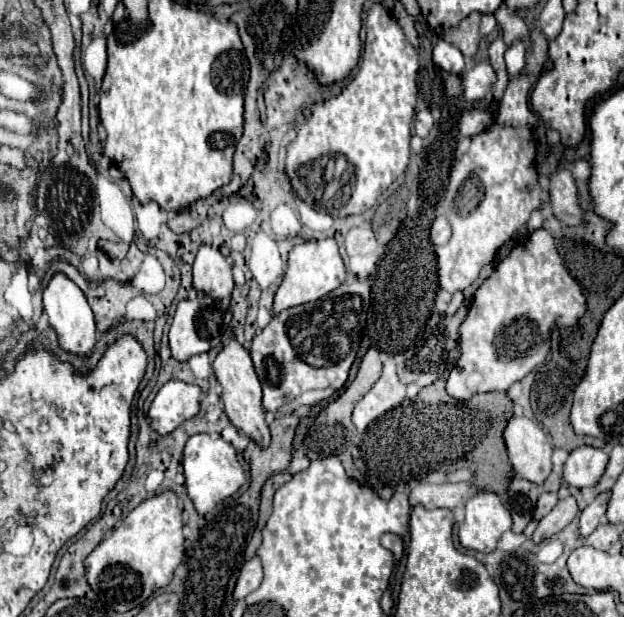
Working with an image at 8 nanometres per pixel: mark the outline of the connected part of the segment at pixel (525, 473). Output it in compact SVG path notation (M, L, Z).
M512 417L504 427L508 459L516 475L542 485L552 469L552 445L540 425L528 417Z

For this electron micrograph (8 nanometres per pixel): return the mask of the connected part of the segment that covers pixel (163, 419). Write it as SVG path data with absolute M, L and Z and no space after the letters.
M168 381L156 393L148 417L150 427L158 435L172 433L180 423L192 419L200 411L200 387L184 381Z

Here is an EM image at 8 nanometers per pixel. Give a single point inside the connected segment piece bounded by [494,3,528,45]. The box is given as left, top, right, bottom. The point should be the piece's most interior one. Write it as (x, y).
(513, 27)

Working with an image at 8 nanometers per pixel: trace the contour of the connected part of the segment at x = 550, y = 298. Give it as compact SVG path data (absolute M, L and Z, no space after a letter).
M546 229L534 231L524 245L514 247L510 255L496 265L494 273L474 293L468 315L460 325L460 357L446 381L446 393L464 403L476 393L506 391L512 383L524 379L538 363L546 359L550 351L550 333L558 321L566 319L566 325L574 325L584 311L586 299L580 285L564 269L552 235Z

